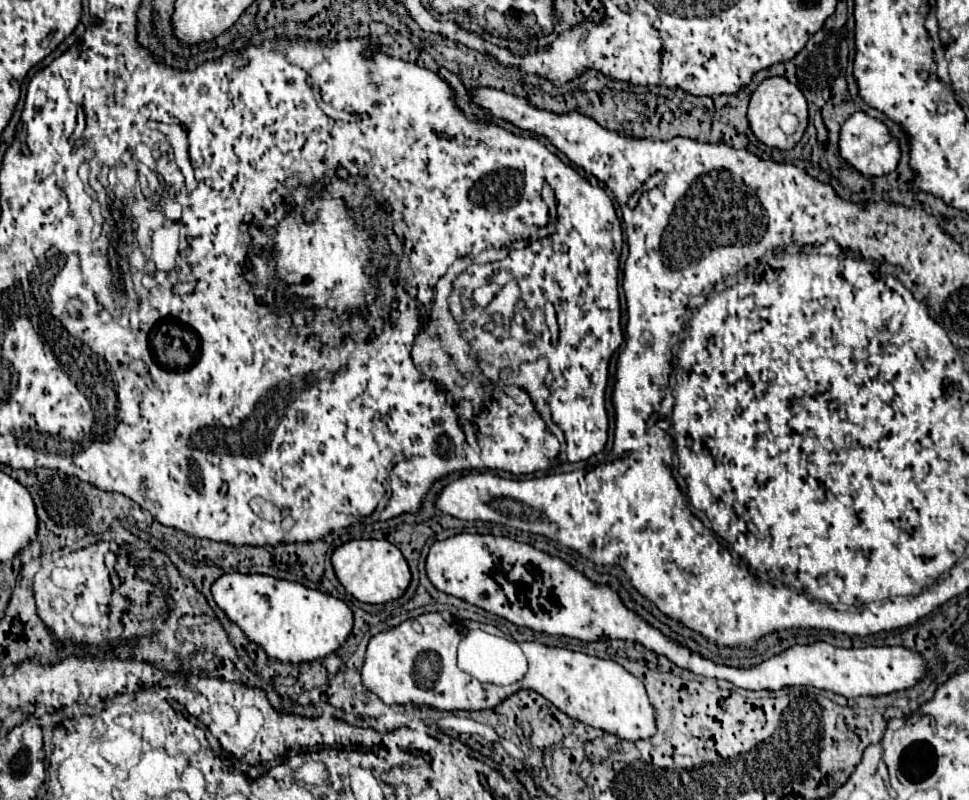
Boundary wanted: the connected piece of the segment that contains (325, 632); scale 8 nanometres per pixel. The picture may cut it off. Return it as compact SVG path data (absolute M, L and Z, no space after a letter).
M223 573L213 583L211 593L227 617L275 661L301 663L327 657L349 637L353 627L353 613L341 599L273 575Z

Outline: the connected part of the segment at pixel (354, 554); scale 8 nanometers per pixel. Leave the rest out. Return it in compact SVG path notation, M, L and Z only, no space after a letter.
M351 539L333 551L331 563L341 585L363 603L387 603L399 599L411 581L405 557L387 539Z

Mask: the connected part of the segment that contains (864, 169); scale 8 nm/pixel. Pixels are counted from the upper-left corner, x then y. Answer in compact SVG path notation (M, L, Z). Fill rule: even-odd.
M857 111L855 115L851 115L845 121L845 125L841 127L839 153L863 177L881 177L881 175L887 175L887 173L895 171L895 167L899 163L899 145L889 135L887 127L881 121L869 117L865 113L861 113L861 111Z

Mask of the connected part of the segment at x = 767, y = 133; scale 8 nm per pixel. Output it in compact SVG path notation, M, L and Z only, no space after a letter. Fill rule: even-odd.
M771 77L771 79L765 79L751 95L751 101L749 101L749 111L747 111L747 119L749 119L749 127L753 131L753 135L765 143L767 147L773 147L773 149L781 149L781 151L789 151L793 149L803 133L805 133L805 127L807 127L807 101L803 97L803 93L791 85L787 79L783 77ZM783 113L793 113L797 119L799 119L799 131L795 135L785 135L779 127L779 119Z

